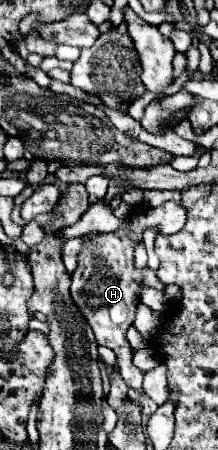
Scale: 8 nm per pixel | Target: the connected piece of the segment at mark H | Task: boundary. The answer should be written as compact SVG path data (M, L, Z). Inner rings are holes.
M164 202L156 208L138 208L124 220L124 224L116 232L88 236L90 244L84 246L82 250L90 250L90 252L80 256L76 272L70 274L72 302L76 304L76 308L80 308L80 314L92 326L96 342L116 352L116 358L120 362L118 364L120 376L130 388L136 388L138 392L142 392L144 372L132 364L132 348L126 340L126 330L134 322L136 304L140 300L138 284L146 284L158 290L164 290L164 284L160 284L160 280L152 270L134 268L134 246L142 240L142 232L150 226L156 226L162 234L174 234L184 226L184 222L186 222L186 208L178 206L176 202ZM102 264L104 264L104 272L102 272Z

